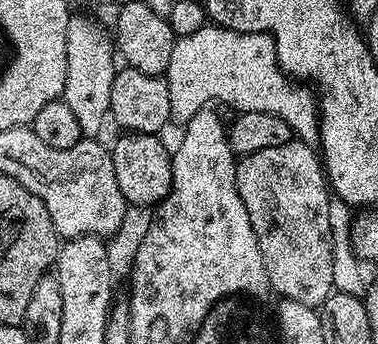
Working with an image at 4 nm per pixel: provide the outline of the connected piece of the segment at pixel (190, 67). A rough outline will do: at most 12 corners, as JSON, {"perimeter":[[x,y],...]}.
{"perimeter":[[214,23],[184,37],[165,80],[172,118],[220,101],[277,115],[318,146],[316,94],[269,33]]}

